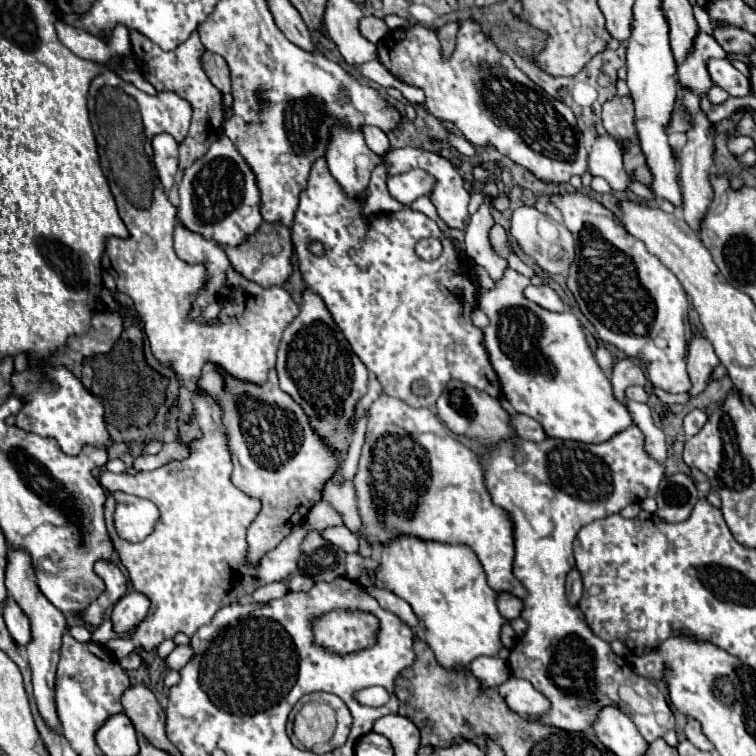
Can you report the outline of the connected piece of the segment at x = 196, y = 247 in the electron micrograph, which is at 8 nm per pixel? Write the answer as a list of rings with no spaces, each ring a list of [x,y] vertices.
[[[182,223],[174,227],[174,249],[180,259],[188,263],[204,263],[208,269],[208,287],[200,291],[196,297],[196,307],[192,309],[192,319],[200,319],[200,309],[206,307],[216,299],[218,289],[224,285],[226,269],[230,267],[228,257],[224,255],[222,247],[216,245],[212,239],[204,239],[198,233],[188,231]]]

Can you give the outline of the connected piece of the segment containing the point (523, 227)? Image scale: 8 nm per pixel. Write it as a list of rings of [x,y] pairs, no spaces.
[[[518,207],[512,215],[512,237],[518,241],[522,251],[538,263],[538,267],[552,275],[552,273],[564,273],[568,271],[572,259],[574,259],[574,239],[572,233],[558,221],[554,221],[550,215],[540,213],[536,207]]]

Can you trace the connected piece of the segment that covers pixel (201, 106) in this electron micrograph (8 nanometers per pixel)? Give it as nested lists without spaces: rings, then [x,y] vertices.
[[[130,31],[130,45],[132,45],[132,59],[136,61],[140,73],[144,75],[144,79],[156,89],[156,91],[172,91],[178,97],[186,99],[192,107],[192,125],[190,125],[190,133],[186,135],[186,139],[180,143],[180,163],[178,169],[180,173],[184,169],[188,169],[194,161],[198,161],[210,147],[210,139],[216,139],[216,135],[222,129],[222,121],[224,121],[224,105],[222,105],[222,93],[210,83],[210,79],[206,77],[204,69],[202,69],[202,55],[204,55],[204,45],[200,43],[198,33],[194,31],[180,47],[172,49],[172,51],[162,51],[160,47],[156,47],[156,43],[152,43],[148,37],[144,37],[138,31]]]

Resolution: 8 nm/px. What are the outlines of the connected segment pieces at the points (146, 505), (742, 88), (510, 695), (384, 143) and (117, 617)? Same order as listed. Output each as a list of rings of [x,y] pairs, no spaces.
[[[116,491],[116,509],[114,509],[114,527],[120,535],[120,539],[138,543],[146,539],[160,517],[158,507],[148,501],[134,495],[126,495],[122,491]]]
[[[710,59],[708,61],[708,73],[710,79],[728,91],[732,97],[744,97],[750,93],[750,81],[748,77],[742,77],[728,59]]]
[[[508,679],[498,685],[498,693],[518,715],[542,715],[548,711],[548,699],[540,695],[526,679]]]
[[[364,125],[364,127],[362,127],[362,133],[364,133],[364,137],[366,137],[368,147],[370,147],[374,153],[384,155],[384,153],[390,149],[390,141],[388,141],[386,133],[384,133],[380,127]]]
[[[128,591],[114,605],[114,611],[110,615],[112,629],[116,633],[126,633],[126,631],[134,629],[144,619],[146,613],[148,613],[148,599],[144,599],[144,595],[136,593],[136,591]]]

